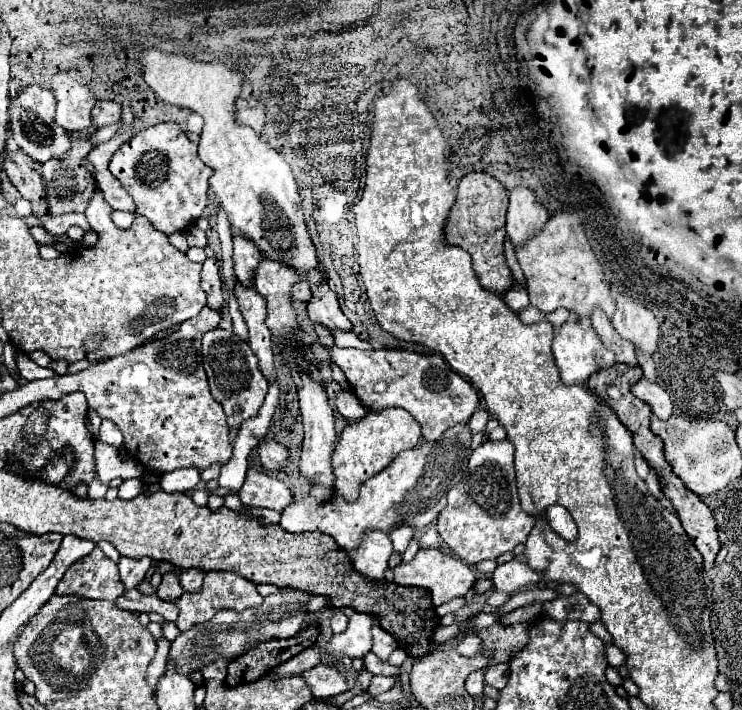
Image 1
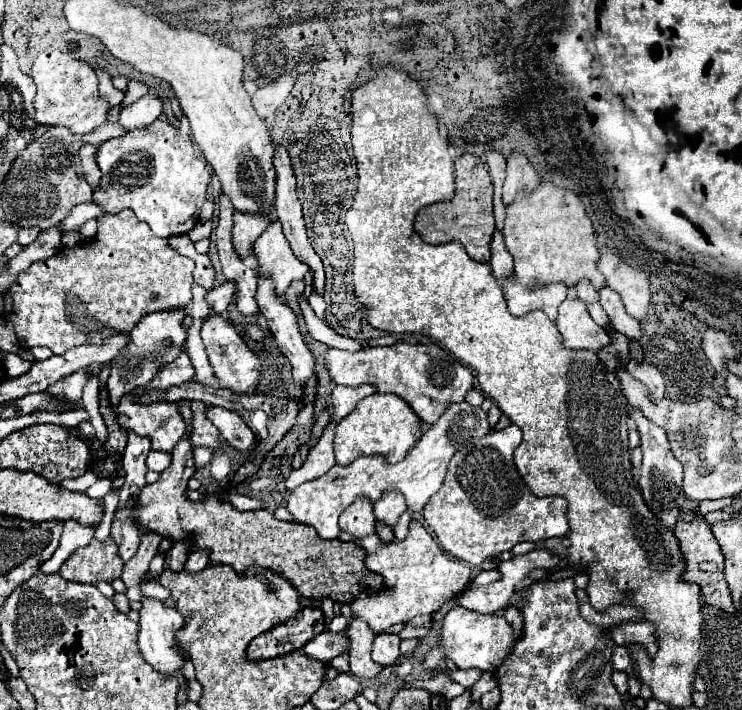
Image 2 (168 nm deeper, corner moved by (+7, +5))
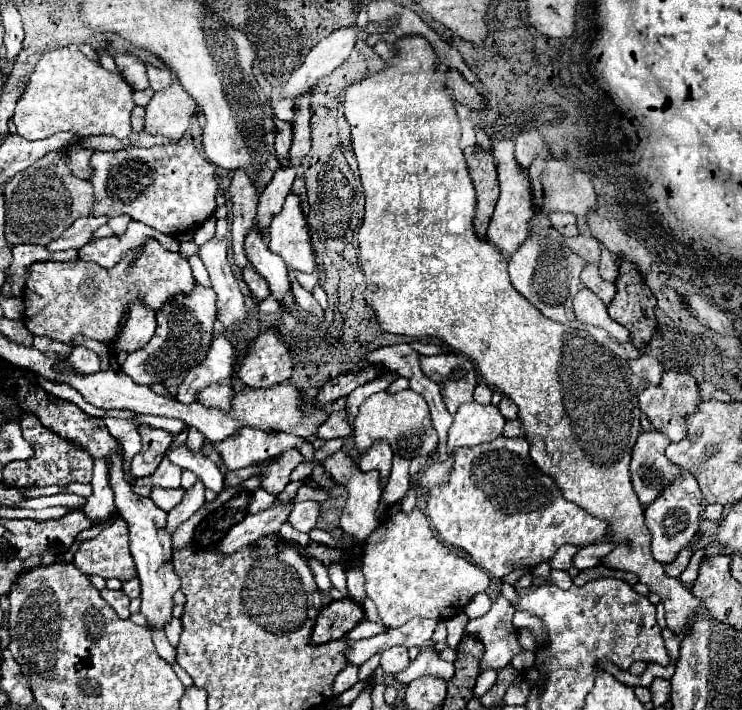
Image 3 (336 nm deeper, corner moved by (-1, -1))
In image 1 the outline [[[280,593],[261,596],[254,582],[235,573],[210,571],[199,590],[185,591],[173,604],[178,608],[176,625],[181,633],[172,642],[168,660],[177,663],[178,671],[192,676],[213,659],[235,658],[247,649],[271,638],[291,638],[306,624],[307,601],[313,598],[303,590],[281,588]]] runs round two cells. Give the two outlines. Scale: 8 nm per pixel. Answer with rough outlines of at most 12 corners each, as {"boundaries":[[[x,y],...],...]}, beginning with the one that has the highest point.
{"boundaries":[[[210,571],[173,604],[187,631],[219,611],[260,606],[254,582]],[[281,588],[260,606],[222,610],[171,643],[192,676],[271,638],[295,636],[313,594]]]}

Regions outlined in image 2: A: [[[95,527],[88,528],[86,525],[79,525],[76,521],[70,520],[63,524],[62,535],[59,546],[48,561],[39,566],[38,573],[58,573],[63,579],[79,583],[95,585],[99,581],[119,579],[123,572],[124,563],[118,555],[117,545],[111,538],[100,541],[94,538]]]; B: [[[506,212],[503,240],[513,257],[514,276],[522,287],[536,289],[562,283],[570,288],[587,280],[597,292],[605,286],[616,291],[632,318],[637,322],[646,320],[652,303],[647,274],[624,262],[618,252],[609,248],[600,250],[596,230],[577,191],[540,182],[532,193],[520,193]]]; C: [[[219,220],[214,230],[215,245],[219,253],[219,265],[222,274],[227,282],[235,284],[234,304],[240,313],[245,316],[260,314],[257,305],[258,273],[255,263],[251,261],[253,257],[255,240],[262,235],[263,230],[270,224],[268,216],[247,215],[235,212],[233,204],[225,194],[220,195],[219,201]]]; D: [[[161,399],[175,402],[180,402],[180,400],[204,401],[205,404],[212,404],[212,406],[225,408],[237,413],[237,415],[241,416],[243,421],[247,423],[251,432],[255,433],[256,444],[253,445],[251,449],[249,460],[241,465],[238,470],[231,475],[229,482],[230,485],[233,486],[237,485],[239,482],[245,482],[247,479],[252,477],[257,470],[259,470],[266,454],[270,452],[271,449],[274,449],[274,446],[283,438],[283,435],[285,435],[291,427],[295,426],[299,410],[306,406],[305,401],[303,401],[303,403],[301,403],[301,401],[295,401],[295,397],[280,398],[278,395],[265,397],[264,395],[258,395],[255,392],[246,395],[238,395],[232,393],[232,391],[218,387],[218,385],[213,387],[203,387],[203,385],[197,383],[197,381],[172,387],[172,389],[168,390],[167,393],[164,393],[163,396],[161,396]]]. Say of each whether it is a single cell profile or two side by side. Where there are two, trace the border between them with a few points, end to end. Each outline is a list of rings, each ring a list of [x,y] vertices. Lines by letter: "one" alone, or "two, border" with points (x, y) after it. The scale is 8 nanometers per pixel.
A: two, border (93, 537), (85, 546), (79, 547), (60, 566), (58, 572)
B: two, border (601, 251), (597, 267), (605, 279), (606, 285)
C: two, border (234, 211), (230, 232), (232, 247), (241, 259), (250, 259)
D: one

